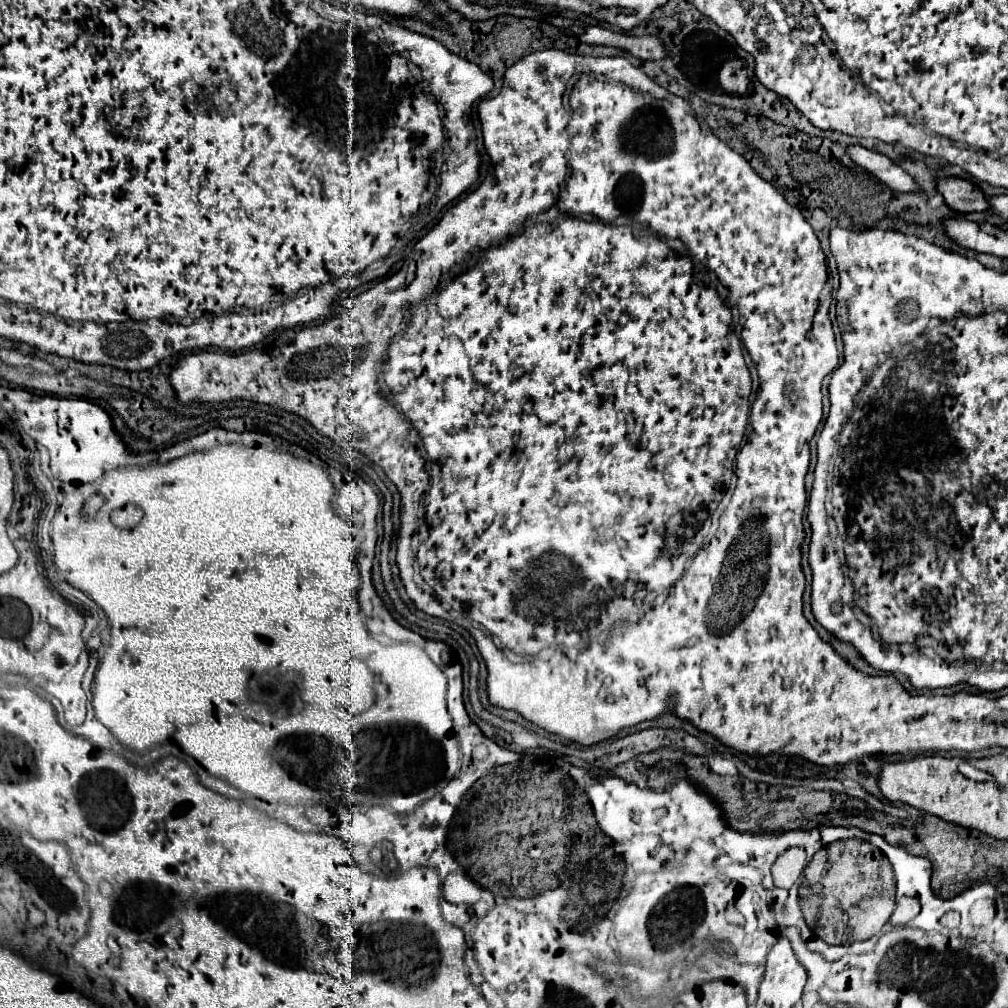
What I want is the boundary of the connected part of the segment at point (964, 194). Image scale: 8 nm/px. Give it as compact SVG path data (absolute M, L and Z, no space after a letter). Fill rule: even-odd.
M938 178L936 190L944 198L944 202L960 214L966 212L984 212L986 210L986 198L982 190L962 178Z

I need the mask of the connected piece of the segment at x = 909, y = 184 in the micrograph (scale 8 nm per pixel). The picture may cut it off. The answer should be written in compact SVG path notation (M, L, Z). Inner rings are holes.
M860 144L848 146L846 154L862 168L872 172L878 180L882 180L886 186L890 186L894 192L918 192L918 186L914 184L912 176L908 176L900 166L896 166L888 156L872 152Z

